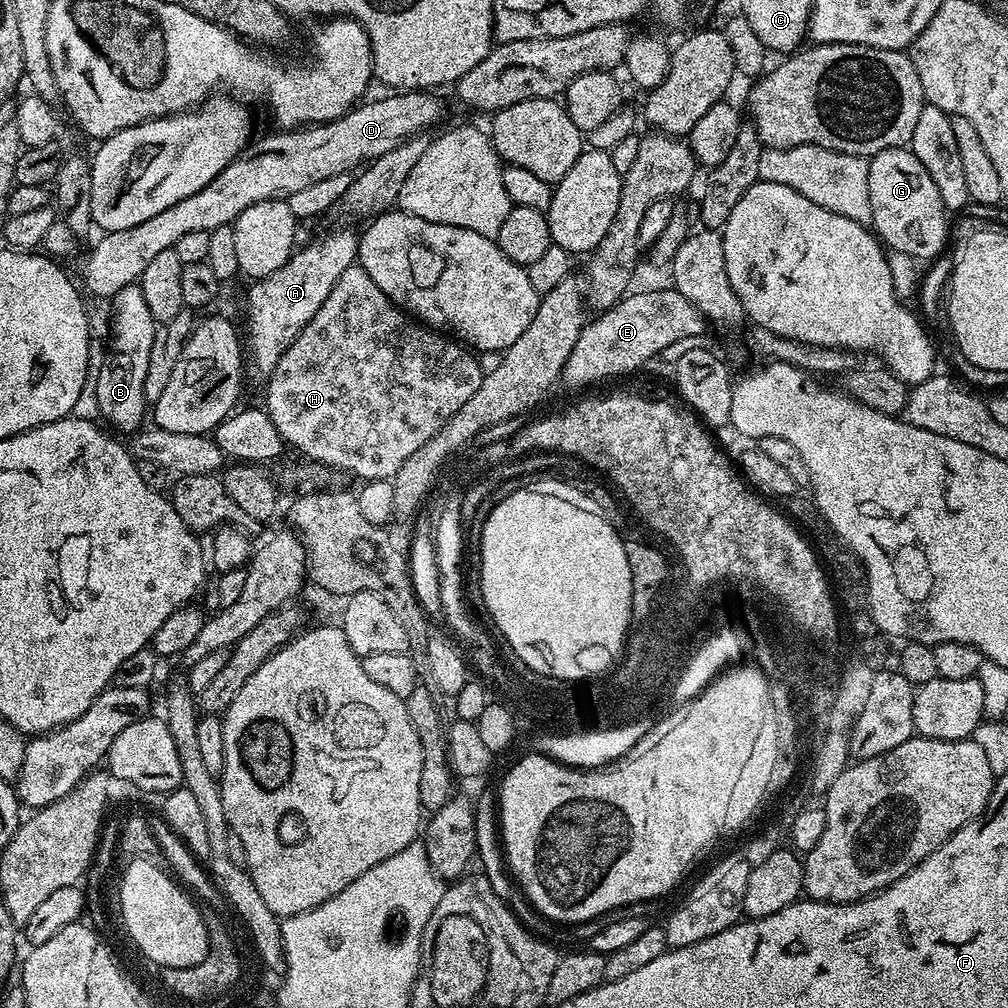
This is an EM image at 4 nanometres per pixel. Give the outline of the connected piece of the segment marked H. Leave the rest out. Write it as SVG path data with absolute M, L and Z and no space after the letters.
M350 267L346 274L342 274L342 278L338 278L338 282L334 282L334 290L330 290L326 302L318 306L314 318L310 318L308 325L296 335L292 345L282 354L282 358L278 358L278 366L274 366L271 376L267 377L268 417L274 422L274 426L278 426L278 434L282 434L285 445L289 449L297 448L304 455L301 457L317 464L325 464L333 470L341 468L344 472L353 472L354 475L361 476L361 481L364 482L387 480L396 475L402 462L406 462L406 458L410 458L410 454L414 454L418 446L426 446L426 442L430 442L430 438L434 438L434 434L442 430L444 423L440 420L440 372L452 370L452 350L456 343L455 339L427 326L421 326L415 319L405 315L390 298L386 298L386 294L382 294L382 290L378 290L374 278L370 278L364 268Z

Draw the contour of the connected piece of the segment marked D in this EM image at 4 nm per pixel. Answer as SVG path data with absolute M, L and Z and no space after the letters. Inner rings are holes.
M400 90L388 95L392 96L372 100L369 104L357 103L345 116L339 116L337 120L328 120L325 124L309 124L295 130L276 130L273 136L268 136L265 140L257 139L249 143L240 155L235 156L213 180L206 182L206 186L202 186L198 194L190 194L190 198L182 198L182 202L174 202L174 206L166 206L166 210L146 218L146 222L138 222L138 226L113 227L113 232L106 233L89 250L88 257L84 260L85 286L96 296L111 298L123 287L137 283L142 270L146 270L149 262L157 254L162 254L162 250L175 248L178 238L183 238L186 234L213 232L218 230L218 226L233 225L242 214L242 210L258 202L287 201L294 194L298 194L298 190L306 190L306 186L314 186L314 182L326 182L326 178L355 173L361 167L360 162L363 159L363 162L373 162L409 137L427 133L431 129L430 126L444 112L439 98L428 90Z

